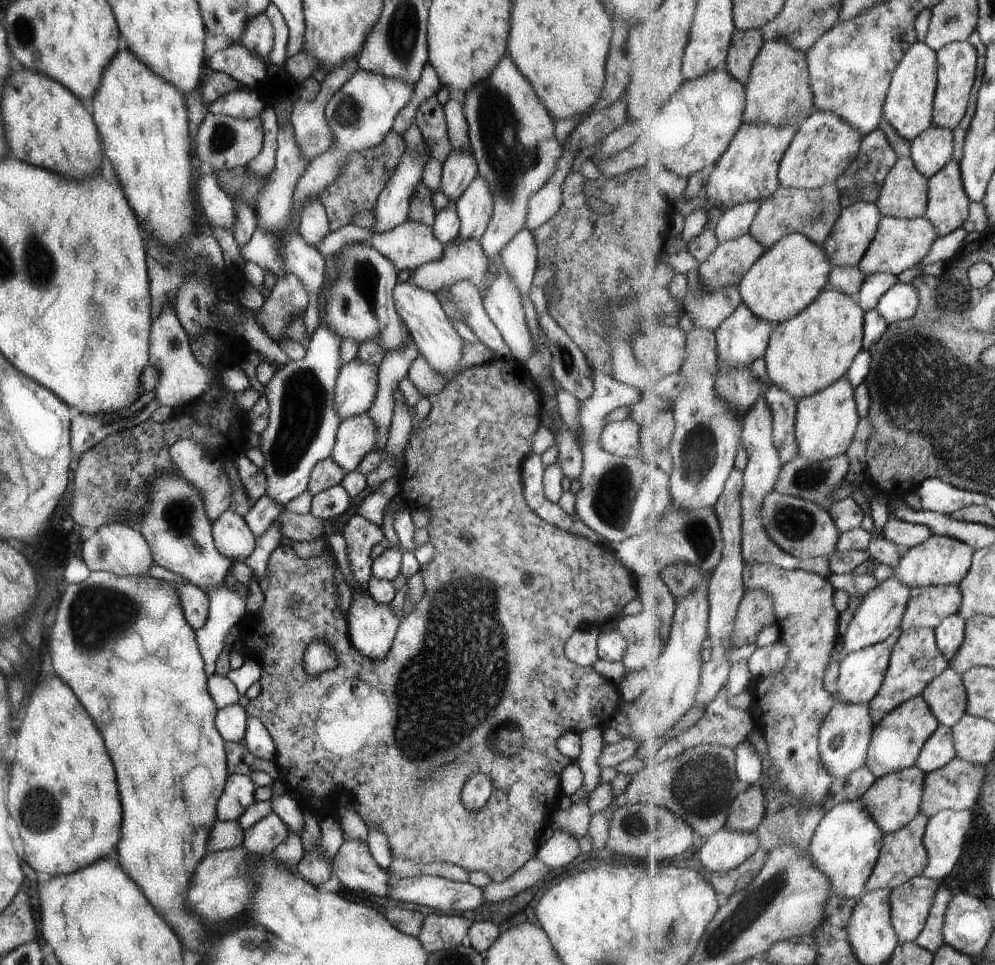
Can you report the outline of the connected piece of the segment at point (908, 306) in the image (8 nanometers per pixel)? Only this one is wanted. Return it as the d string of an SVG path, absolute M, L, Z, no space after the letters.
M897 283L885 292L876 309L889 324L893 324L912 319L919 305L919 291L911 283Z

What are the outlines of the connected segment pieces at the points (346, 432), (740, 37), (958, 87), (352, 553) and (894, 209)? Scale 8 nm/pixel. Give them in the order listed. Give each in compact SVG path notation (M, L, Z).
M366 411L345 417L338 424L329 457L344 470L344 474L353 471L363 455L375 449L375 432L373 419Z
M762 29L736 31L725 68L742 85L746 86L749 82L754 62L764 44Z
M959 41L944 46L938 52L938 85L934 108L933 125L951 129L960 126L968 114L969 96L977 78L978 50L969 41Z
M353 513L340 531L346 542L347 562L356 580L356 587L366 591L366 582L372 576L369 557L371 546L385 540L380 526Z
M911 157L900 158L887 176L876 205L881 209L883 217L901 217L904 219L925 217L930 199L928 192L929 178L916 167Z

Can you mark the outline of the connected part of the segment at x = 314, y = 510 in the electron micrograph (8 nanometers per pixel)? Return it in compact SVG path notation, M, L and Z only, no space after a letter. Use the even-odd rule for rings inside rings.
M337 483L312 496L308 513L323 521L335 518L348 510L350 499L341 487L341 483Z

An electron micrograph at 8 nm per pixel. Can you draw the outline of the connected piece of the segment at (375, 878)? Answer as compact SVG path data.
M343 837L332 858L331 876L349 890L387 897L387 873L374 864L365 841Z

